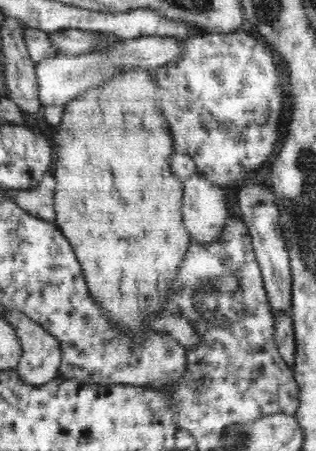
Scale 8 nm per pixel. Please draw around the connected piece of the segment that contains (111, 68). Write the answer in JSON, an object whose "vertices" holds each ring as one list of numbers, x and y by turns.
{"vertices":[[142,36,128,40,116,39,114,44,104,52,88,52,86,54,56,54,36,63,36,77,39,90,39,101,43,106,72,105,75,98,89,88,99,87,120,70,158,70,160,66,168,66,182,58,180,39,174,37]]}

